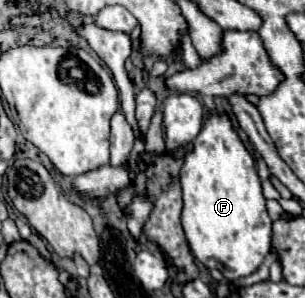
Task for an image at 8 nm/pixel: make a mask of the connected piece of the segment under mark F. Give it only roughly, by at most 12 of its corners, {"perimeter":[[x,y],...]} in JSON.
{"perimeter":[[227,113],[185,153],[183,229],[229,281],[269,255],[255,159]]}

